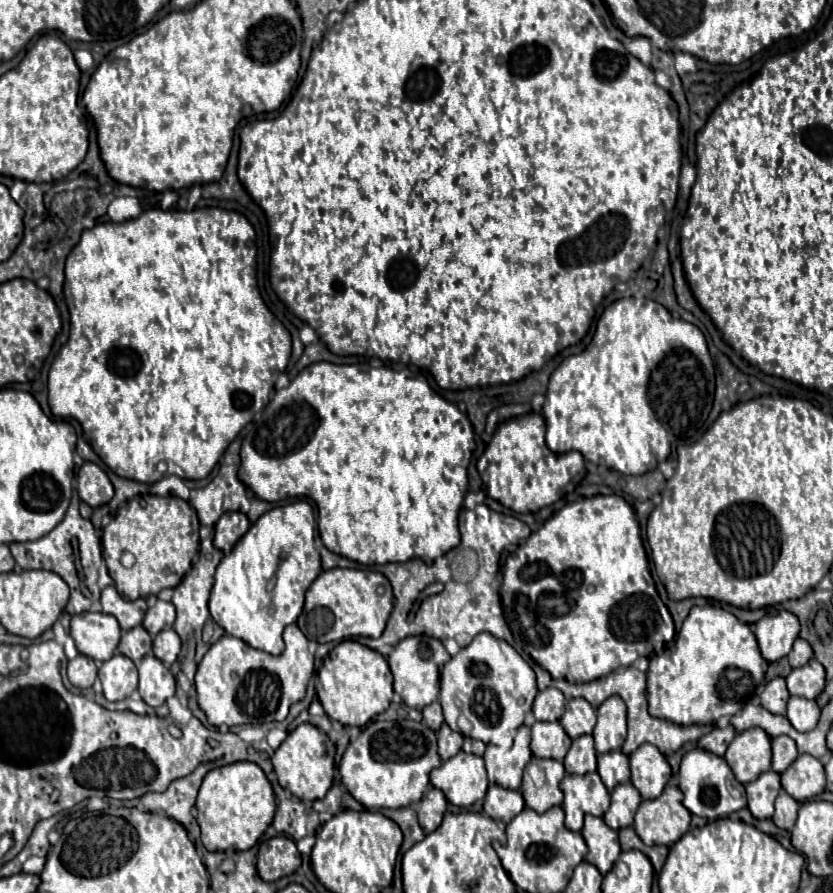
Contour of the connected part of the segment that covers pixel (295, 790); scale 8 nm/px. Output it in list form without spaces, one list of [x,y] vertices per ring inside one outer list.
[[[300,724],[272,756],[272,766],[278,776],[278,782],[284,790],[290,790],[300,800],[318,800],[324,798],[334,780],[334,754],[336,746],[330,738],[312,724]]]

